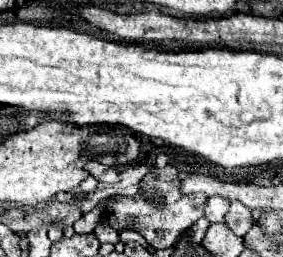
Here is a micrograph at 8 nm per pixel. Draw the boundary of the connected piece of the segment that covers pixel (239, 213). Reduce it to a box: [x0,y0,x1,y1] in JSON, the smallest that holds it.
[225,201,253,237]

